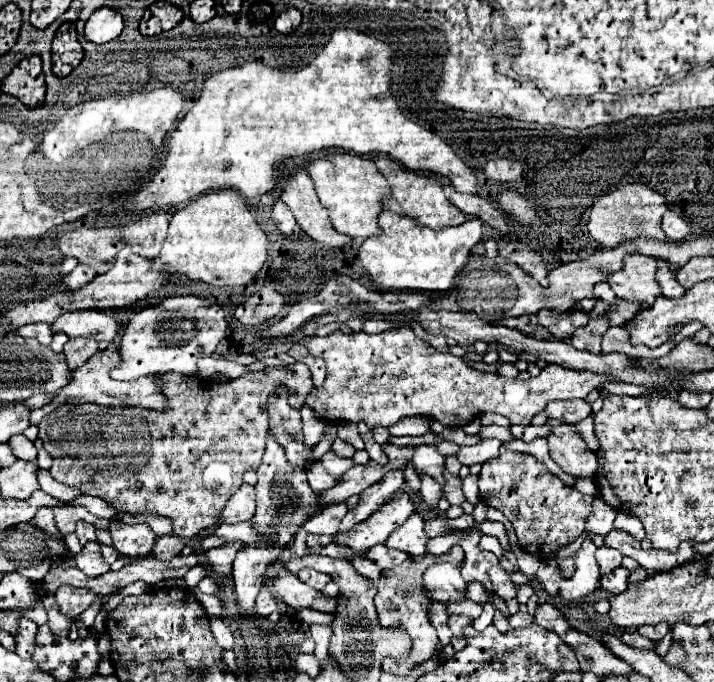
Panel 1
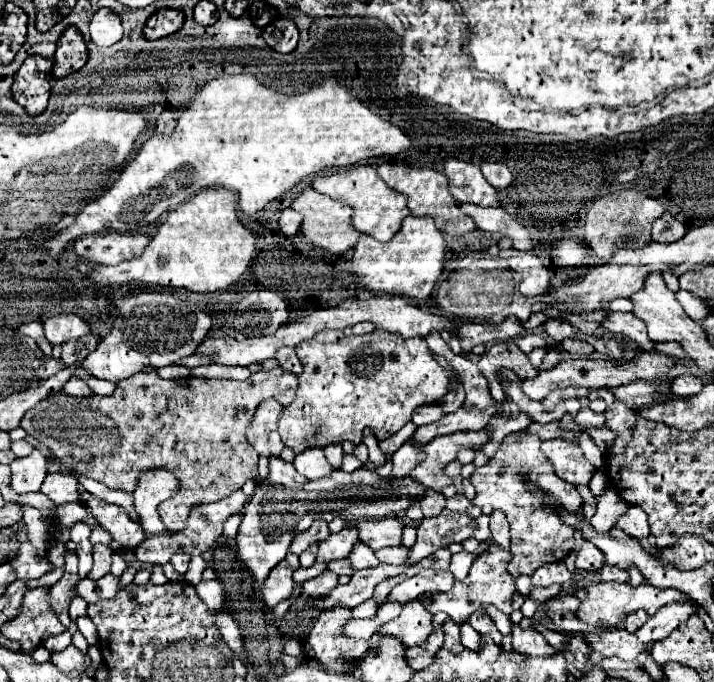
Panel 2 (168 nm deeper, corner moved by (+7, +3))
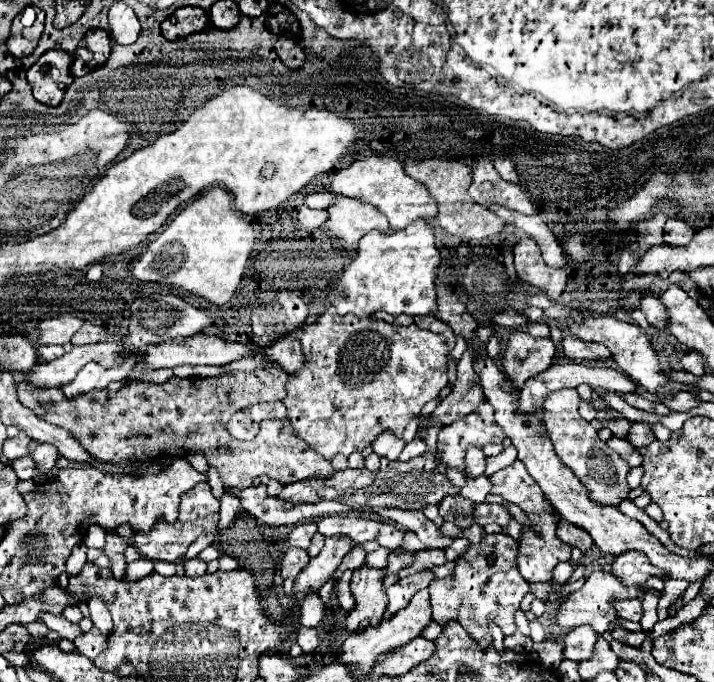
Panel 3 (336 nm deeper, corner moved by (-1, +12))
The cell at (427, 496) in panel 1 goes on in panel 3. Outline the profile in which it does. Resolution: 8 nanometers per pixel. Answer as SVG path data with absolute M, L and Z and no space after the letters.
M449 496L447 500L443 500L443 504L439 504L439 514L445 522L453 522L459 528L469 528L473 526L473 508L473 502L461 496Z

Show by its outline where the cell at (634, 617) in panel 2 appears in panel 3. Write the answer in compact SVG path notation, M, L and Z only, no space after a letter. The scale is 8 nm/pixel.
M633 598L633 600L617 600L613 604L615 612L625 618L625 620L633 620L633 622L639 622L641 616L643 616L643 608L641 608L641 600Z

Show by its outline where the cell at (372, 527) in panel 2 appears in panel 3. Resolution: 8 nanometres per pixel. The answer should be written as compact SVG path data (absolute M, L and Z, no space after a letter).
M335 514L315 520L317 530L323 536L349 536L355 542L369 542L375 540L379 534L381 522L375 522L371 518L363 516L351 516L351 514Z

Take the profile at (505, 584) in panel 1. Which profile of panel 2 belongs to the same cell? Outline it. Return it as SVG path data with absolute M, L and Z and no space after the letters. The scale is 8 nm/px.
M496 545L490 547L483 555L473 561L469 575L462 581L455 581L453 589L447 593L425 593L425 605L431 613L445 611L455 623L465 623L471 613L480 610L481 603L491 605L507 605L507 613L511 613L511 595L515 593L515 579L511 577L507 567L511 560L510 549L501 549Z

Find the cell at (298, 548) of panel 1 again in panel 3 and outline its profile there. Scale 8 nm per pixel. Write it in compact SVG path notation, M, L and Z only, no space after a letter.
M289 548L281 560L281 576L283 578L297 578L299 572L309 564L309 554L299 548Z

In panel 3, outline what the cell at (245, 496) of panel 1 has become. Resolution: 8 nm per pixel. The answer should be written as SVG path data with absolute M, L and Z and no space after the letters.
M197 484L189 492L181 496L179 504L179 516L171 524L165 518L157 518L155 526L147 534L135 534L135 546L137 550L149 558L149 560L163 560L163 562L177 562L185 556L187 548L201 536L201 534L217 534L217 522L219 522L219 500L211 494L209 484Z

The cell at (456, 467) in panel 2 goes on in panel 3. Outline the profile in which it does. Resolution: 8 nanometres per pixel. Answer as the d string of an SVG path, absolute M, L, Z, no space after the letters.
M471 446L467 450L465 462L467 462L467 470L465 472L469 476L479 476L479 474L485 472L485 454L483 454L483 450L479 446Z

